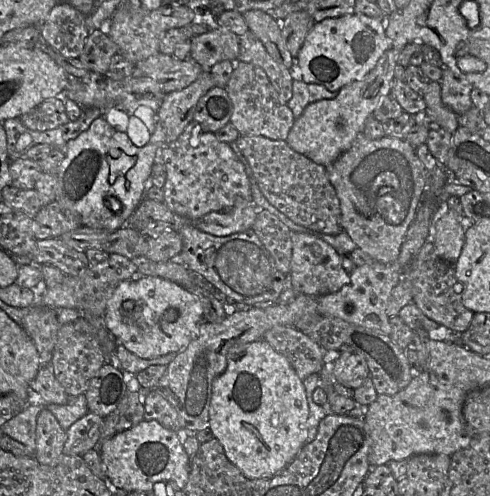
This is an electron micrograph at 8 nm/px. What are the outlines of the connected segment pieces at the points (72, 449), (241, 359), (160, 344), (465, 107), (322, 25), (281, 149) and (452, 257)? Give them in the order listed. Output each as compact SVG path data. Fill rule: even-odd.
M88 412L66 431L63 453L82 457L84 453L91 449L96 448L98 450L103 425L104 418Z
M260 339L251 343L232 347L227 354L227 367L225 371L213 381L212 398L209 409L209 428L224 448L228 459L249 479L272 478L283 470L297 456L300 450L307 444L309 417L309 404L303 380L299 378L288 359L277 352L267 341Z
M136 276L120 282L110 297L106 312L105 326L123 346L136 356L144 359L154 359L168 353L179 353L199 334L203 320L203 307L199 298L184 289L179 284L158 276ZM124 302L134 302L132 311L124 310Z
M449 68L444 69L441 79L442 102L456 115L462 115L474 106L471 100L473 88L470 83L459 80Z
M353 13L315 23L296 59L304 82L339 92L346 85L364 79L391 47L384 20Z
M239 136L236 146L248 162L262 194L291 221L323 234L337 235L344 231L340 201L325 166L293 150L286 140Z
M441 202L430 224L430 240L437 255L455 265L465 243L465 230L462 219L446 202Z

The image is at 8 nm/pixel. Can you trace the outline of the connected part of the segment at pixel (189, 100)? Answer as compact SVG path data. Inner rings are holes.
M203 70L188 87L162 97L157 116L164 129L165 144L176 140L185 127L193 121L199 99L215 86L210 71Z

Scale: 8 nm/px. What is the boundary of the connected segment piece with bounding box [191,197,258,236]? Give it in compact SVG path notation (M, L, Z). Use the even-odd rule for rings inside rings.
M237 197L234 205L219 212L211 212L198 219L191 219L192 224L203 232L215 236L228 236L252 229L256 216L256 204L242 197Z

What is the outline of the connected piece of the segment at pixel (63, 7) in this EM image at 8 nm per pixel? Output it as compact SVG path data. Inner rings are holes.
M65 2L52 8L40 30L44 42L66 58L79 58L90 33L84 15Z

